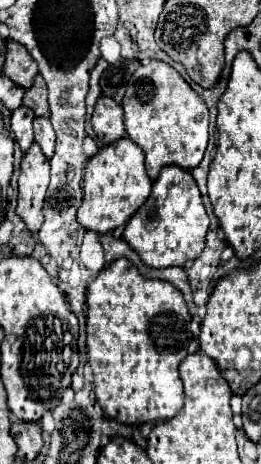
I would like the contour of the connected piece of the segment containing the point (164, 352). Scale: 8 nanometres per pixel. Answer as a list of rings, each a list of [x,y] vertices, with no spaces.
[[[120,258],[106,266],[88,286],[86,306],[86,350],[94,372],[94,392],[104,414],[128,426],[174,418],[184,402],[178,366],[188,356],[188,344],[194,338],[190,332],[192,316],[186,308],[184,296],[180,296],[180,290],[172,288],[172,284],[162,280],[146,280],[126,258]]]

